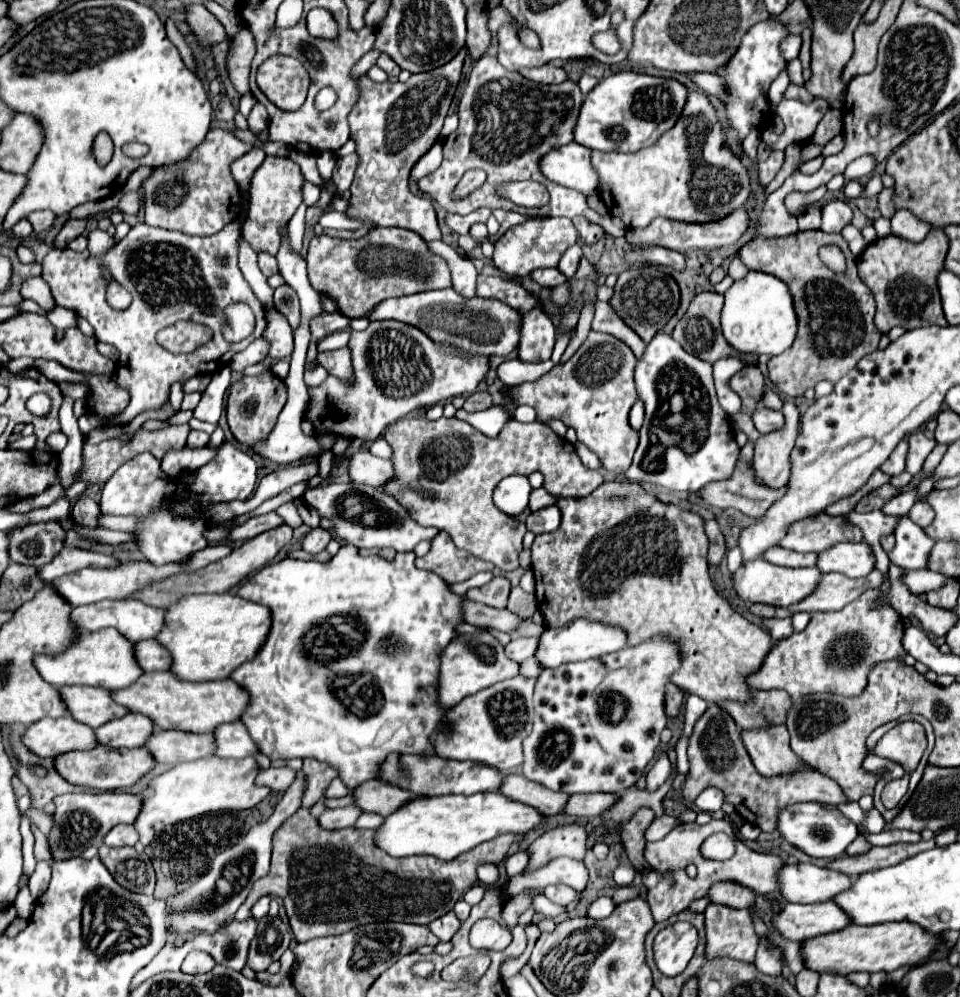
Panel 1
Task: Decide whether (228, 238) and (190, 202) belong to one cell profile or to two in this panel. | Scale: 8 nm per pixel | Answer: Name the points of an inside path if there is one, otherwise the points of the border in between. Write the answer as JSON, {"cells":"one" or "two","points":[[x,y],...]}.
{"cells":"two","points":[[143,223],[191,235],[212,236],[212,234],[221,232],[222,228],[227,227],[232,220],[240,216]]}

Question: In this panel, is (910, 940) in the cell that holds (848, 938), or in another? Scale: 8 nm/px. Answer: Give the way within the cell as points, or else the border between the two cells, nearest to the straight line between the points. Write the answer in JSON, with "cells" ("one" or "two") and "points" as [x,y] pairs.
{"cells":"one","points":[[880,951]]}

